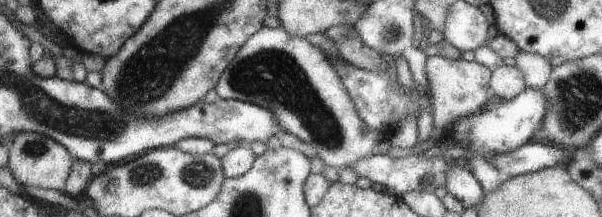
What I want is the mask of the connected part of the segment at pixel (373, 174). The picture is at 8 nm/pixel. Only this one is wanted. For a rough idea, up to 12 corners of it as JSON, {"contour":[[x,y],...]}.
{"contour":[[377,155],[356,162],[358,176],[401,196],[444,185],[444,157]]}

